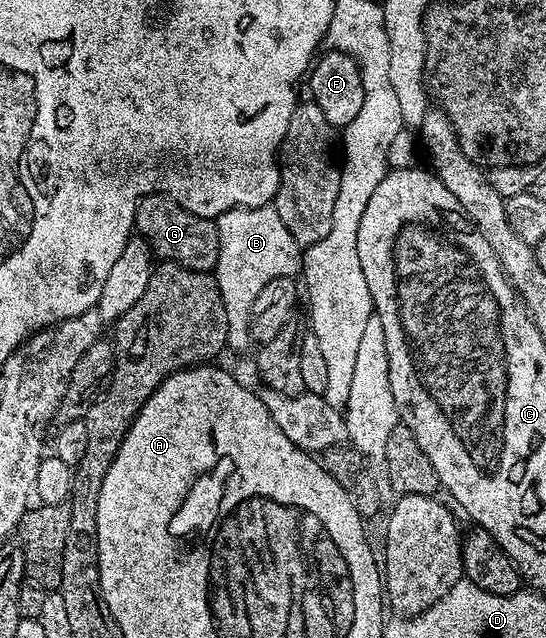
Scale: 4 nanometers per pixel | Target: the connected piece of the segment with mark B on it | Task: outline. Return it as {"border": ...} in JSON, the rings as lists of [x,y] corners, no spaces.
{"border":[[[272,206],[233,208],[217,217],[216,223],[220,234],[220,258],[212,275],[218,282],[220,298],[224,298],[224,310],[228,314],[226,343],[229,351],[246,352],[252,345],[250,315],[260,290],[277,276],[301,273],[303,249]]]}

